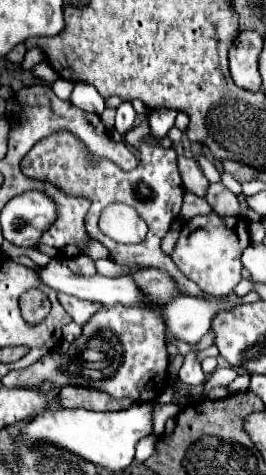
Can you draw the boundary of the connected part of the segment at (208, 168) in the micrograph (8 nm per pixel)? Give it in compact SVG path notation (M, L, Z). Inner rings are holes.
M199 155L195 159L210 183L218 183L221 181L221 173L207 157Z

